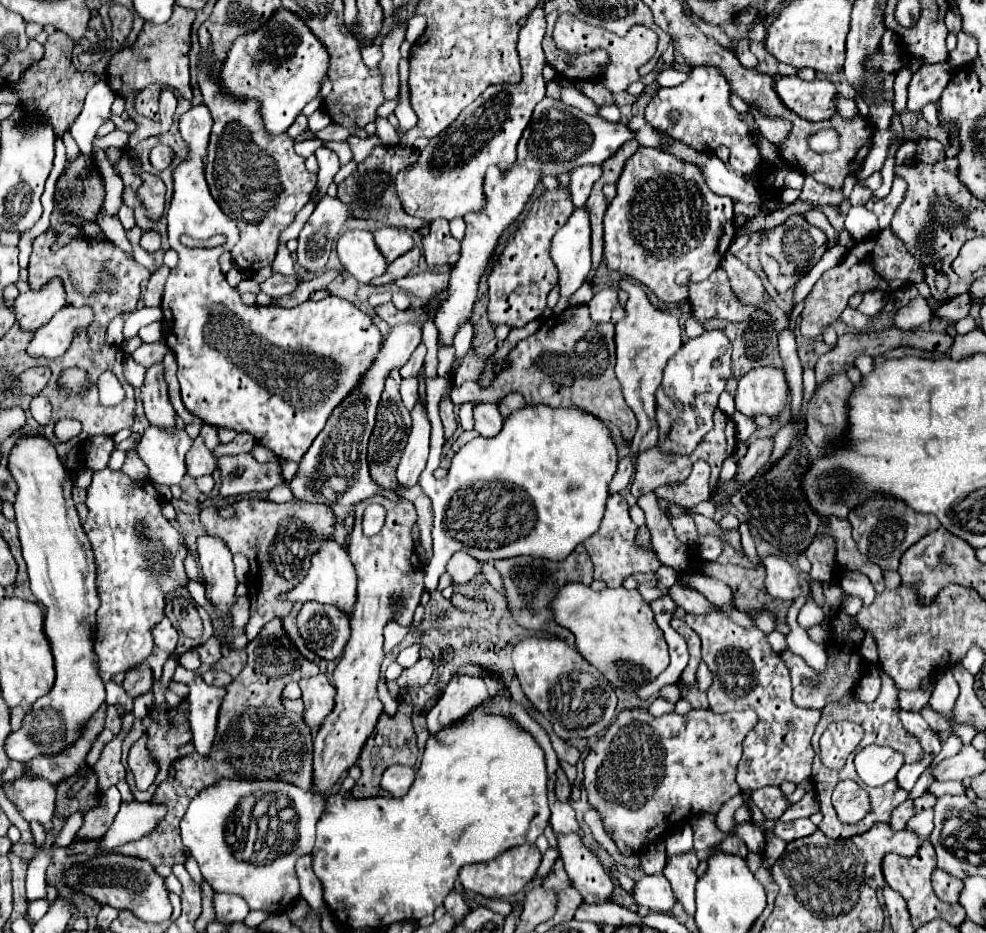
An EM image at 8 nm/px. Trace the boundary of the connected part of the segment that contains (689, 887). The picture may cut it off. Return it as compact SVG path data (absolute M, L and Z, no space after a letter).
M694 851L670 857L664 867L664 875L672 885L674 897L676 897L676 901L680 901L684 905L684 911L688 915L694 915L694 911L696 911L696 907L694 907L694 887L698 881L696 867L698 867L698 857Z

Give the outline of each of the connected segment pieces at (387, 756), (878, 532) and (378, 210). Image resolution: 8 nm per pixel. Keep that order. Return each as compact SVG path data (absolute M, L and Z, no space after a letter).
M400 699L398 701L398 711L394 715L388 715L388 713L380 715L372 735L366 739L366 743L362 747L362 753L360 753L358 763L362 767L362 777L356 781L356 785L352 789L352 795L356 799L386 795L386 791L380 787L380 777L382 777L386 767L390 767L390 765L412 765L414 767L414 763L418 759L418 743L416 743L416 735L414 735L412 721L410 721L412 709L414 707L412 707L410 701Z
M886 497L868 499L866 503L862 503L862 507L856 507L848 515L848 521L852 523L854 541L858 543L862 555L866 555L872 563L876 563L884 571L896 571L902 553L908 547L912 547L918 539L940 527L934 515L918 515L916 511L910 511L906 503L898 503L896 499L886 499Z
M376 145L372 149L370 157L366 161L358 163L356 171L342 185L338 185L338 199L342 199L342 203L350 205L350 215L354 219L372 219L372 221L382 221L390 227L408 227L408 229L418 229L422 225L428 225L424 219L414 219L414 217L402 213L402 205L398 203L398 197L394 191L396 173L410 165L410 157L412 157L410 147Z

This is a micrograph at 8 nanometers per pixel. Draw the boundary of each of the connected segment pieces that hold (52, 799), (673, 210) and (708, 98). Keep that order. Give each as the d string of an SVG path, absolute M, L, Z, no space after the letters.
M20 777L14 783L6 783L4 791L12 803L16 803L20 815L26 821L48 823L56 809L56 787L46 779Z
M640 147L628 161L616 183L618 193L608 205L604 215L604 261L612 271L620 271L646 285L658 299L666 303L678 303L688 299L688 287L676 285L674 277L678 271L688 269L694 283L704 281L716 271L726 257L726 251L736 235L732 199L716 195L704 181L700 169L676 155L662 153L658 149Z
M692 67L688 79L678 87L662 87L646 107L644 119L660 131L674 135L696 151L714 151L720 145L730 149L730 167L748 175L760 165L760 153L748 135L748 127L728 103L730 87L716 67Z

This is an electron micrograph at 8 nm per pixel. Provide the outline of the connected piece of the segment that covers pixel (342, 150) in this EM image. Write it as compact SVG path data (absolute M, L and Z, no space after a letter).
M328 141L326 147L338 153L338 157L340 157L340 163L342 163L342 165L344 165L344 163L348 163L348 161L350 161L350 157L352 157L352 155L350 155L350 147L346 145L346 141Z

